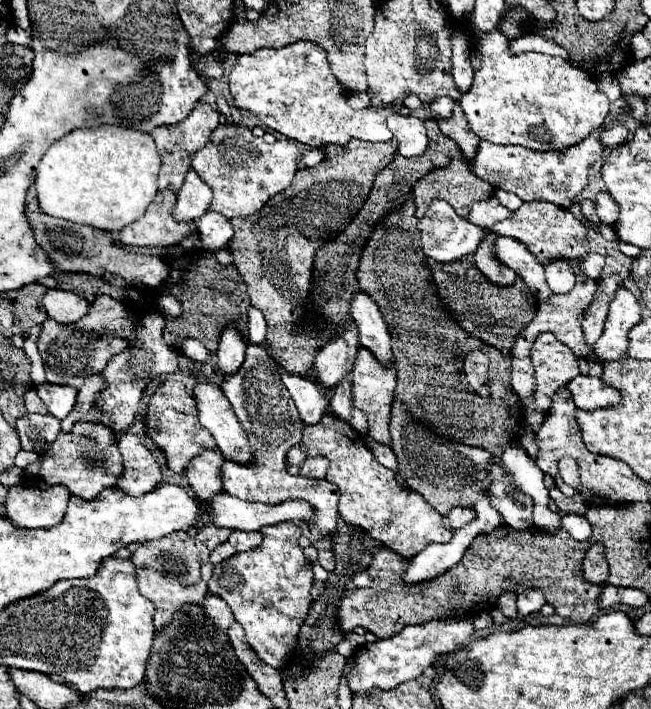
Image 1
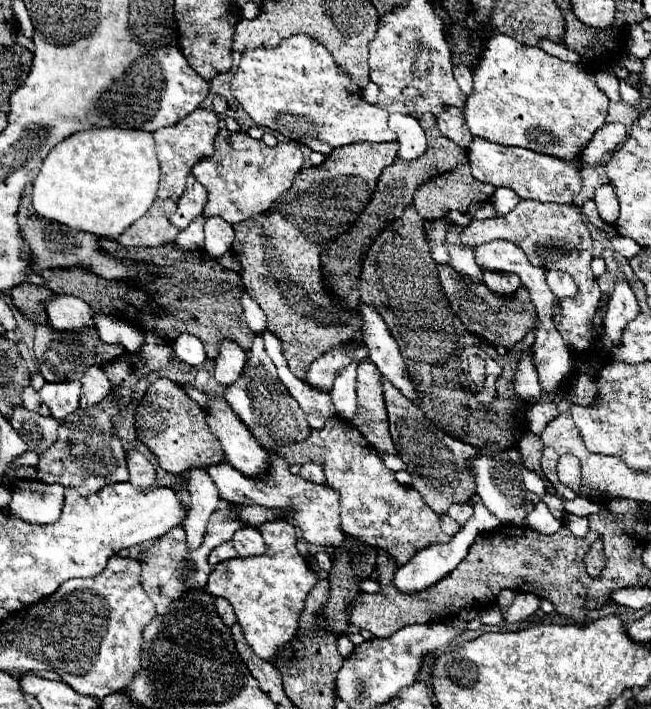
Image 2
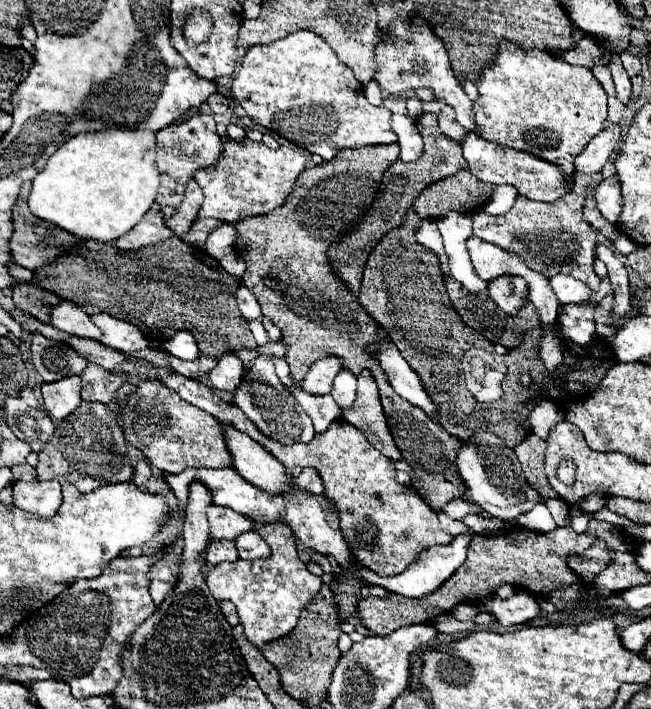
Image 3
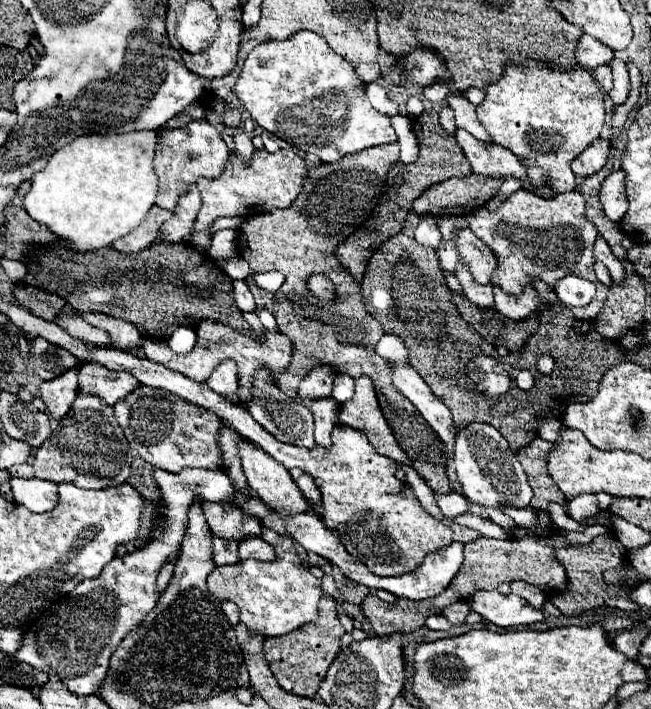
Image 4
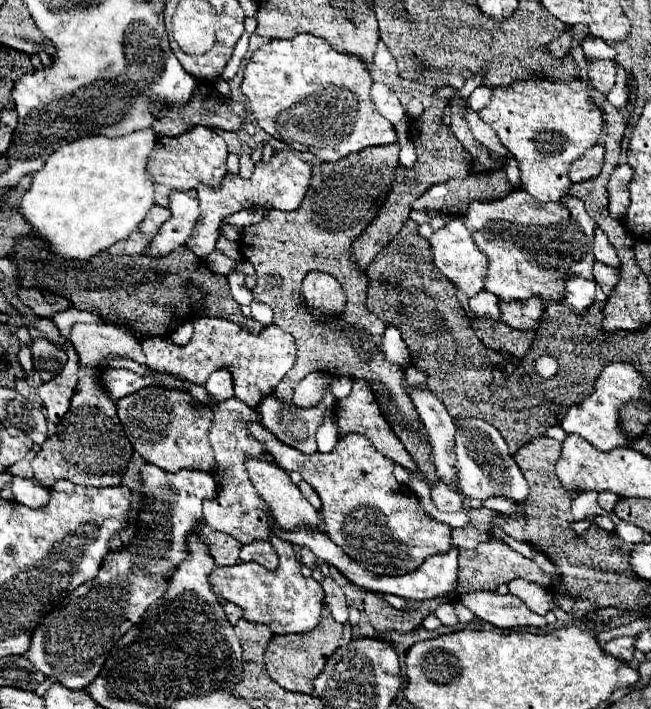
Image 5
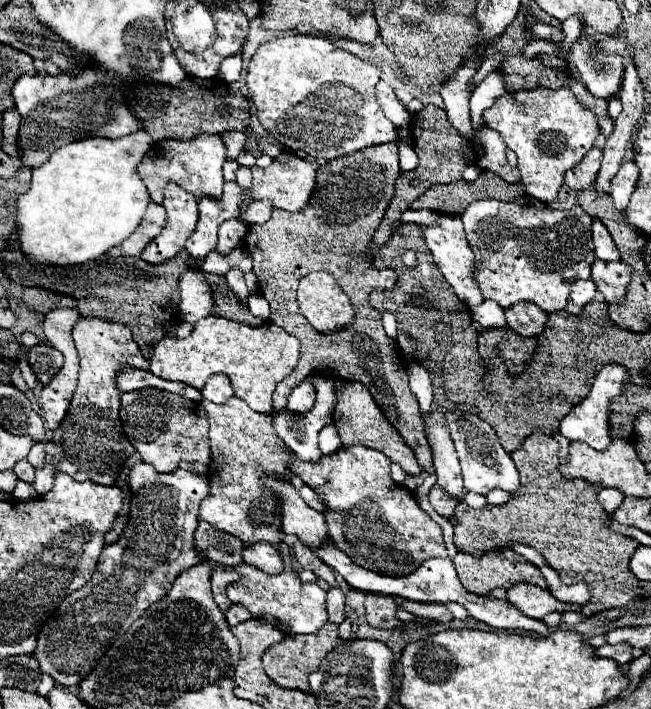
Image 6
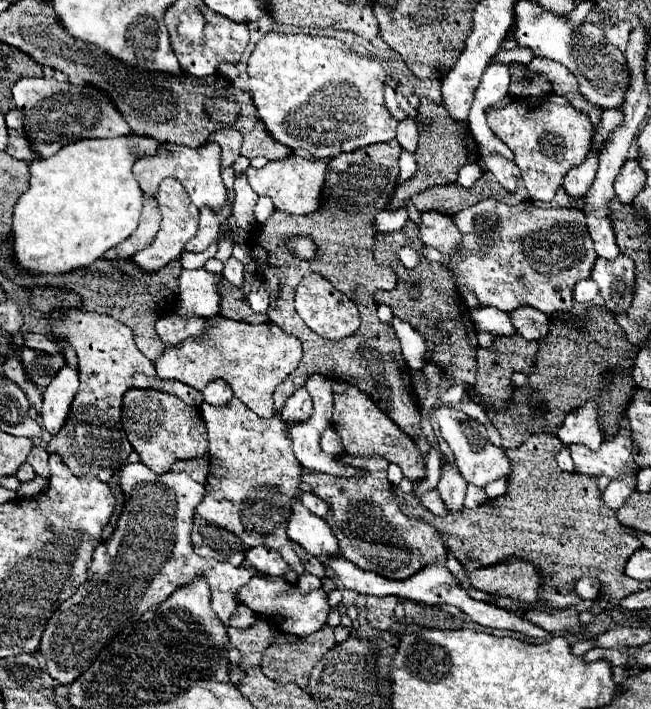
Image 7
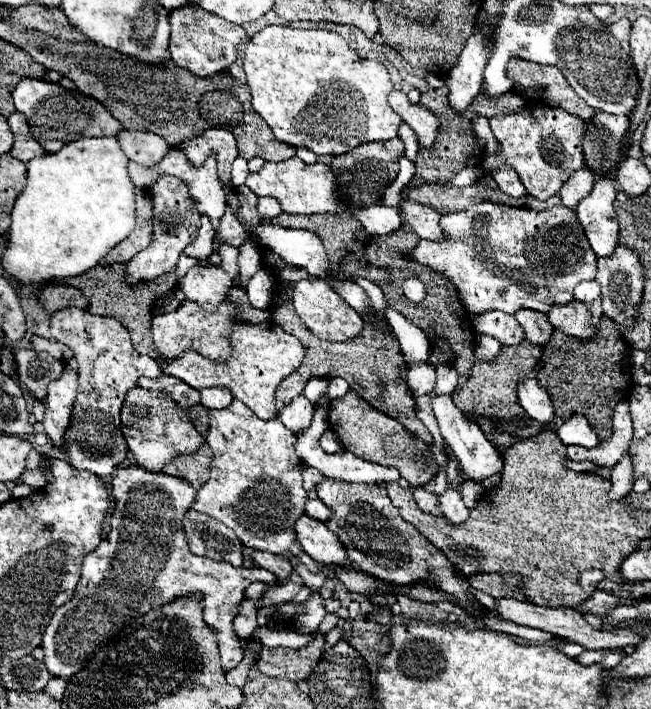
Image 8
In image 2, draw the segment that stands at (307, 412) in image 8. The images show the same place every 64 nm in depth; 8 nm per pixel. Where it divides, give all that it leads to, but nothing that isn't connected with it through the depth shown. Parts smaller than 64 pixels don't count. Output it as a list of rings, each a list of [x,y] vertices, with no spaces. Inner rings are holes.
[[[346,340],[334,348],[330,348],[314,364],[310,364],[306,382],[310,382],[310,386],[314,386],[322,392],[330,392],[340,370],[344,370],[350,362],[354,362],[356,350],[358,350],[356,340]]]

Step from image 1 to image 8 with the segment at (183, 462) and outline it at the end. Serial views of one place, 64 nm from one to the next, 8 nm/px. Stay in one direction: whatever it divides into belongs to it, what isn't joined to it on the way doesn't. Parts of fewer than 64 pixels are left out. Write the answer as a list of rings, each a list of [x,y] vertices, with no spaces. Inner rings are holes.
[[[132,388],[126,394],[122,406],[122,434],[128,442],[130,452],[136,456],[136,462],[152,472],[160,472],[166,462],[172,462],[180,454],[194,454],[204,444],[204,434],[194,426],[186,408],[174,402],[166,394],[156,394],[146,388]]]

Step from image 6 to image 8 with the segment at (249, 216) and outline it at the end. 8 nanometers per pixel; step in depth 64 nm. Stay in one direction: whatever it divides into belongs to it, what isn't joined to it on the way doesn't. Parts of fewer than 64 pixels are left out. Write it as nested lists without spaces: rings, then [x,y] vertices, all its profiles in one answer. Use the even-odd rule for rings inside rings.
[[[258,198],[258,214],[260,214],[260,218],[274,218],[280,212],[282,210],[280,210],[278,202],[274,202],[274,198]]]

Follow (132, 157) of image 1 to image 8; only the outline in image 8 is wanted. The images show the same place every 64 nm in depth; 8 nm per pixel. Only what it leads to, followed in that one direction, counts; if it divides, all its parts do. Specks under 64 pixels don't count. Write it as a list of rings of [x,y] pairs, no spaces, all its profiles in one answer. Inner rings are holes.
[[[80,138],[56,154],[30,160],[28,182],[12,208],[12,226],[2,266],[20,282],[22,292],[50,278],[70,278],[94,268],[104,254],[120,244],[136,226],[136,186],[128,176],[128,156],[116,138]]]

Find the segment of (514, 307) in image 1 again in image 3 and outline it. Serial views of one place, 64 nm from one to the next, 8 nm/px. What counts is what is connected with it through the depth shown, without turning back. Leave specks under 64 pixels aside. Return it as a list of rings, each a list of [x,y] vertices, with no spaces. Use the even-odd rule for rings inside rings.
[[[444,276],[444,284],[446,284],[446,290],[448,290],[448,296],[450,296],[450,302],[452,306],[456,308],[456,312],[460,314],[462,322],[480,332],[486,340],[490,340],[492,344],[502,344],[504,348],[516,348],[522,340],[522,336],[530,330],[530,328],[538,328],[540,326],[540,320],[538,320],[538,312],[534,310],[534,304],[530,304],[528,300],[524,302],[524,306],[518,310],[518,314],[510,316],[506,314],[504,310],[498,308],[498,304],[494,304],[494,300],[486,294],[472,294],[468,292],[466,288],[460,286],[460,282],[456,282],[452,276]]]

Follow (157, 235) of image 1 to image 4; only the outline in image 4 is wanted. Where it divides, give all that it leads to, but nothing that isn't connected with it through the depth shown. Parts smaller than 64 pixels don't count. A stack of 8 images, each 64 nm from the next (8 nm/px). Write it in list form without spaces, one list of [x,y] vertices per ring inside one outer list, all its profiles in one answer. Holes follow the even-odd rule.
[[[154,206],[154,208],[146,214],[146,218],[142,220],[140,226],[136,226],[136,228],[134,228],[130,234],[126,234],[124,238],[116,240],[112,246],[114,246],[118,252],[138,252],[138,250],[144,250],[146,246],[150,246],[152,242],[156,242],[158,236],[160,236],[160,224],[162,224],[158,212],[166,212],[166,210]]]

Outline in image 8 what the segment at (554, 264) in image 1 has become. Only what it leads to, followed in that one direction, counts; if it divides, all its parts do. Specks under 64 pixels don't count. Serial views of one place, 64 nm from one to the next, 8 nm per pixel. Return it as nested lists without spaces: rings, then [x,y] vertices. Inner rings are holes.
[[[590,280],[590,282],[580,282],[576,288],[574,288],[574,298],[588,304],[592,300],[596,300],[600,296],[600,286],[598,282]]]

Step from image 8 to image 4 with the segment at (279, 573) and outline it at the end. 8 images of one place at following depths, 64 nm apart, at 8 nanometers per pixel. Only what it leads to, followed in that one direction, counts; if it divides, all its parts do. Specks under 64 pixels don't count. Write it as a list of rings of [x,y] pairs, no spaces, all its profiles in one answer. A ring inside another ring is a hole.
[[[248,536],[240,542],[240,560],[248,560],[248,558],[256,558],[256,560],[274,560],[274,548],[270,544],[266,544],[260,536]]]

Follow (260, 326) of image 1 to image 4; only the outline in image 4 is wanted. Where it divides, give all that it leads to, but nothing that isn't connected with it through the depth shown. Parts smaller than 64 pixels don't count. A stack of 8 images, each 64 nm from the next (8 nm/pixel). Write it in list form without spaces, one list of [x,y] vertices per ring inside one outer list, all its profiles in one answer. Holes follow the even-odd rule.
[[[234,280],[234,300],[242,312],[256,312],[256,302],[244,280]]]

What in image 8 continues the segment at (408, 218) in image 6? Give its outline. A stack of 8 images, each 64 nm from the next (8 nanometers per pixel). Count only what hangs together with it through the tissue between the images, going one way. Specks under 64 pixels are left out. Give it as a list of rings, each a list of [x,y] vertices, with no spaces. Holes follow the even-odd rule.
[[[370,206],[364,210],[354,212],[368,234],[390,234],[402,226],[402,216],[400,216],[400,206]]]

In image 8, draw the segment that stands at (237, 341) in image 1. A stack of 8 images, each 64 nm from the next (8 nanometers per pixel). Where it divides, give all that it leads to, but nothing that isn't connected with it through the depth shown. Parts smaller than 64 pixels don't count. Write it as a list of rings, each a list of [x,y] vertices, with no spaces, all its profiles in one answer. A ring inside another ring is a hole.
[[[214,386],[214,388],[206,388],[206,390],[200,390],[200,396],[202,396],[202,406],[206,408],[226,408],[230,402],[232,402],[232,394],[230,390],[226,388],[220,388],[220,386]]]

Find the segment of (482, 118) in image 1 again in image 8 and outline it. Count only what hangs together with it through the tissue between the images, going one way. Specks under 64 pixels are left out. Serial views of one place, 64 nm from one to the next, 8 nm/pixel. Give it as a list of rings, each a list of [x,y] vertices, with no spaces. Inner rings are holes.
[[[530,100],[520,112],[492,116],[490,128],[502,146],[502,154],[486,156],[482,168],[490,172],[502,164],[510,164],[518,172],[526,192],[538,200],[552,198],[566,178],[584,166],[582,136],[586,132],[586,122],[564,108],[548,106],[542,100]]]

